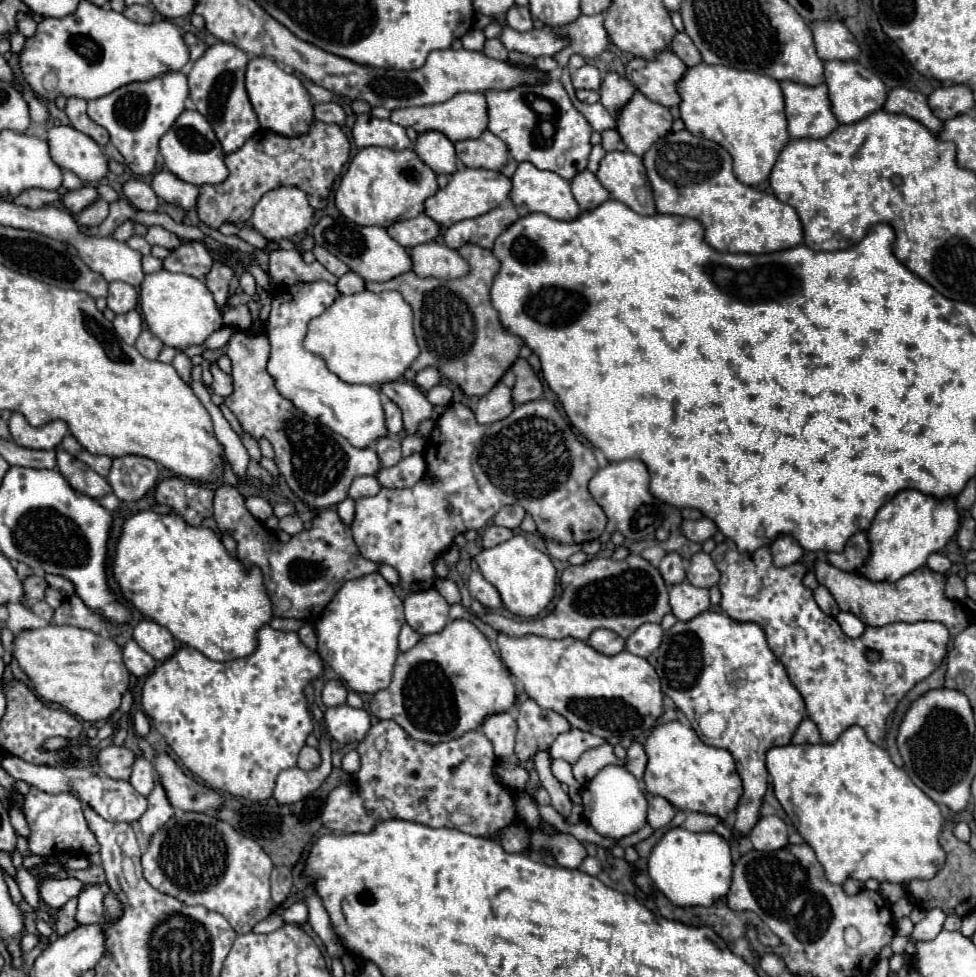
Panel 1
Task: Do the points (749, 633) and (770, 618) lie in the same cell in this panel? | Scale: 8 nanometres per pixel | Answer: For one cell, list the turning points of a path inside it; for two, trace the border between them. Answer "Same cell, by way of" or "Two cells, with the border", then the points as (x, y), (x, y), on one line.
Two cells, with the border (719, 610), (725, 612), (733, 621), (756, 623), (763, 629), (771, 651), (785, 666), (791, 683), (793, 683), (801, 695)

